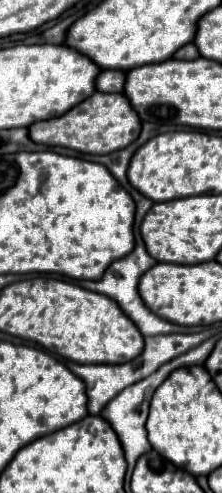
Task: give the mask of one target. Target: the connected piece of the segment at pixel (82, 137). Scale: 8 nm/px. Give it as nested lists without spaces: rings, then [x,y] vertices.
[[[99,91],[89,99],[85,99],[83,103],[75,105],[65,115],[39,121],[29,127],[29,137],[35,143],[45,143],[51,147],[55,145],[69,147],[91,155],[107,155],[125,149],[139,137],[139,133],[141,133],[141,119],[135,113],[129,99],[123,93],[99,93]]]

